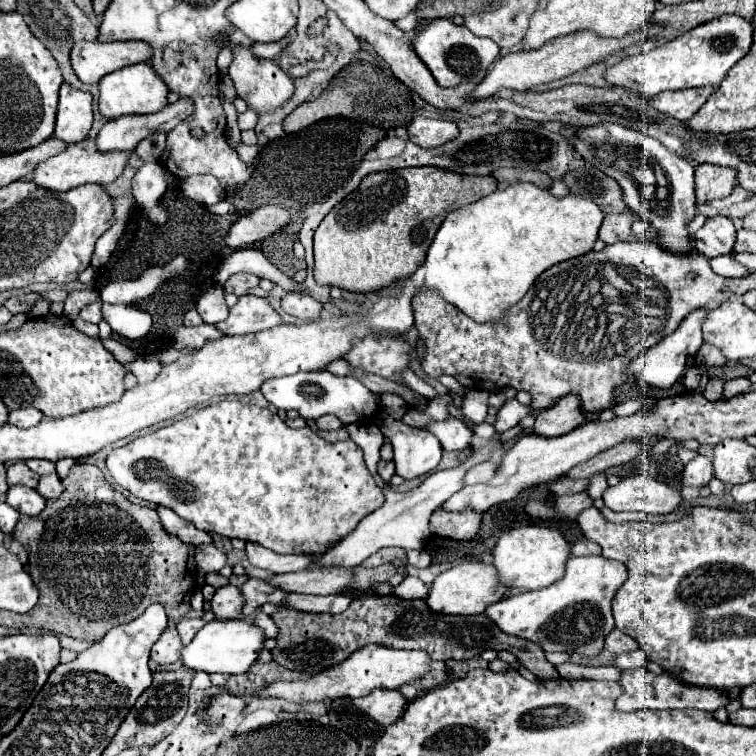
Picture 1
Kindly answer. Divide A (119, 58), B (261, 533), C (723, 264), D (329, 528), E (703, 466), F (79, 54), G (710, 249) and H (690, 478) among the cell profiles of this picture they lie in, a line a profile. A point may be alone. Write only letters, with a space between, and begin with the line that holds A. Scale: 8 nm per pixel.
A F
B D
C
E H
G

